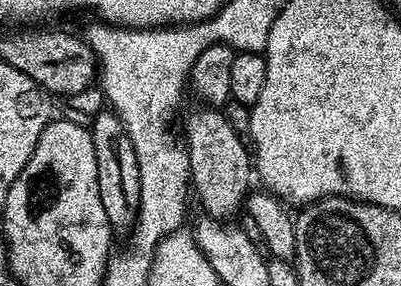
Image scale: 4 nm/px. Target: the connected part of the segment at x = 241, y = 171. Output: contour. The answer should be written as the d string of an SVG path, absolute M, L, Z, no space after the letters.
M200 106L197 112L189 114L182 140L188 153L188 174L194 196L200 199L204 210L213 217L235 217L245 207L253 187L252 176L254 180L254 160L245 137L239 136L234 126L230 126L223 111L212 106Z

